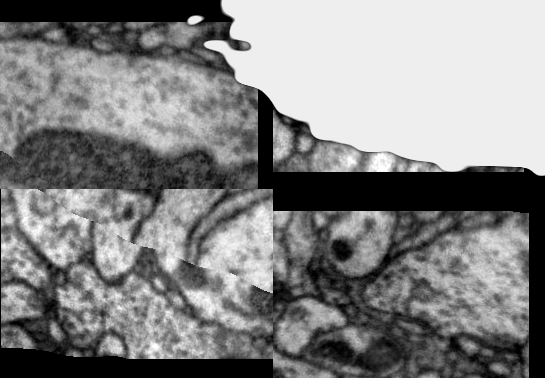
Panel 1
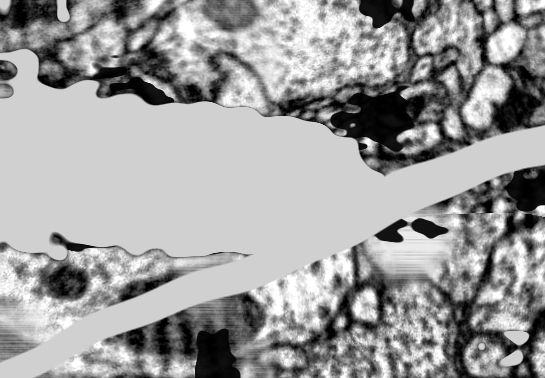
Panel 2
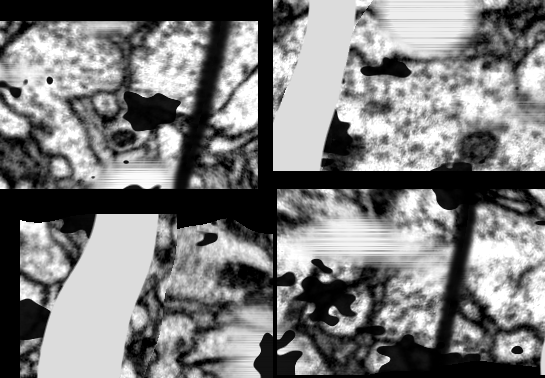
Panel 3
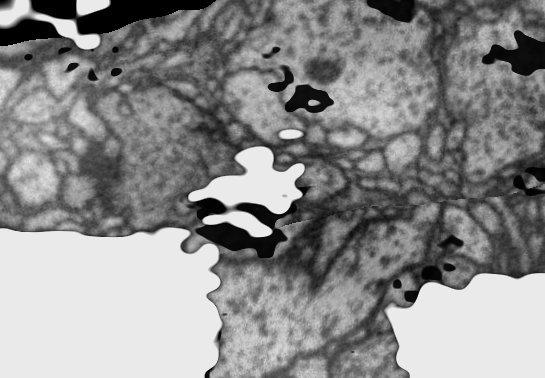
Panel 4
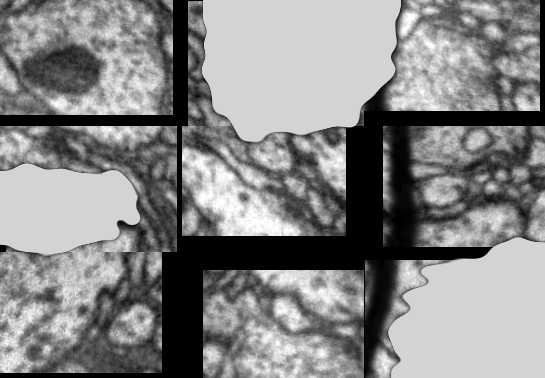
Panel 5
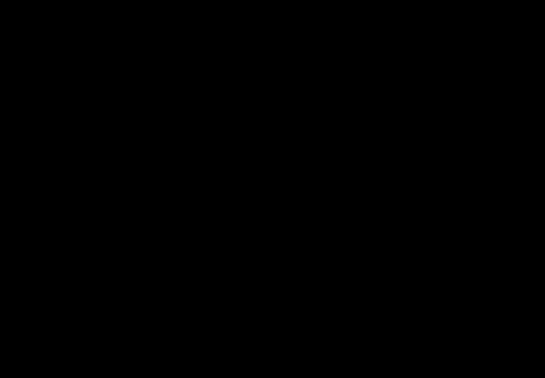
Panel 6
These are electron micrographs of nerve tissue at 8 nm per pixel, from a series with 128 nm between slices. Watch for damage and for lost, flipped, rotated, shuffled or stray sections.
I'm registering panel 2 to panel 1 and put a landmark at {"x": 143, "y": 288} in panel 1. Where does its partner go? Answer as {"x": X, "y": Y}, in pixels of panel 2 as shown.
{"x": 373, "y": 312}

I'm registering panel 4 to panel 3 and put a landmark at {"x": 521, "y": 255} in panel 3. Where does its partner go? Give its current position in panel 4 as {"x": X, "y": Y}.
{"x": 339, "y": 276}

